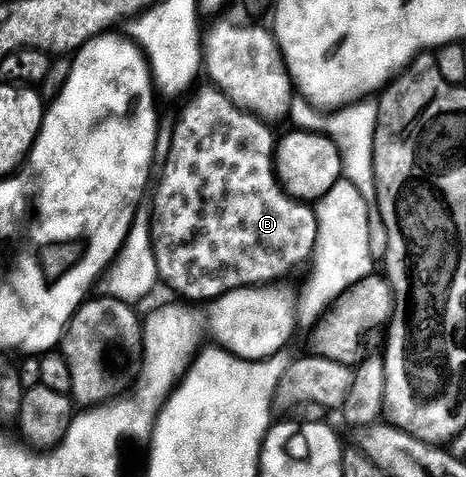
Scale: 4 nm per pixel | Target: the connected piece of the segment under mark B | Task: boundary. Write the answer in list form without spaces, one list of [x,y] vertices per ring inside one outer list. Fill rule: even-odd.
[[[216,88],[201,90],[181,110],[177,118],[177,127],[173,130],[173,143],[169,146],[169,155],[165,158],[165,171],[161,174],[161,183],[157,186],[157,195],[151,198],[153,207],[153,251],[155,264],[159,268],[159,279],[178,294],[178,299],[193,304],[208,304],[215,298],[222,298],[227,292],[241,290],[244,286],[264,286],[276,283],[283,274],[289,273],[295,266],[305,263],[312,257],[317,243],[317,211],[312,205],[298,202],[286,194],[277,180],[275,169],[275,137],[270,123],[255,117],[247,110],[237,107],[223,91]]]

